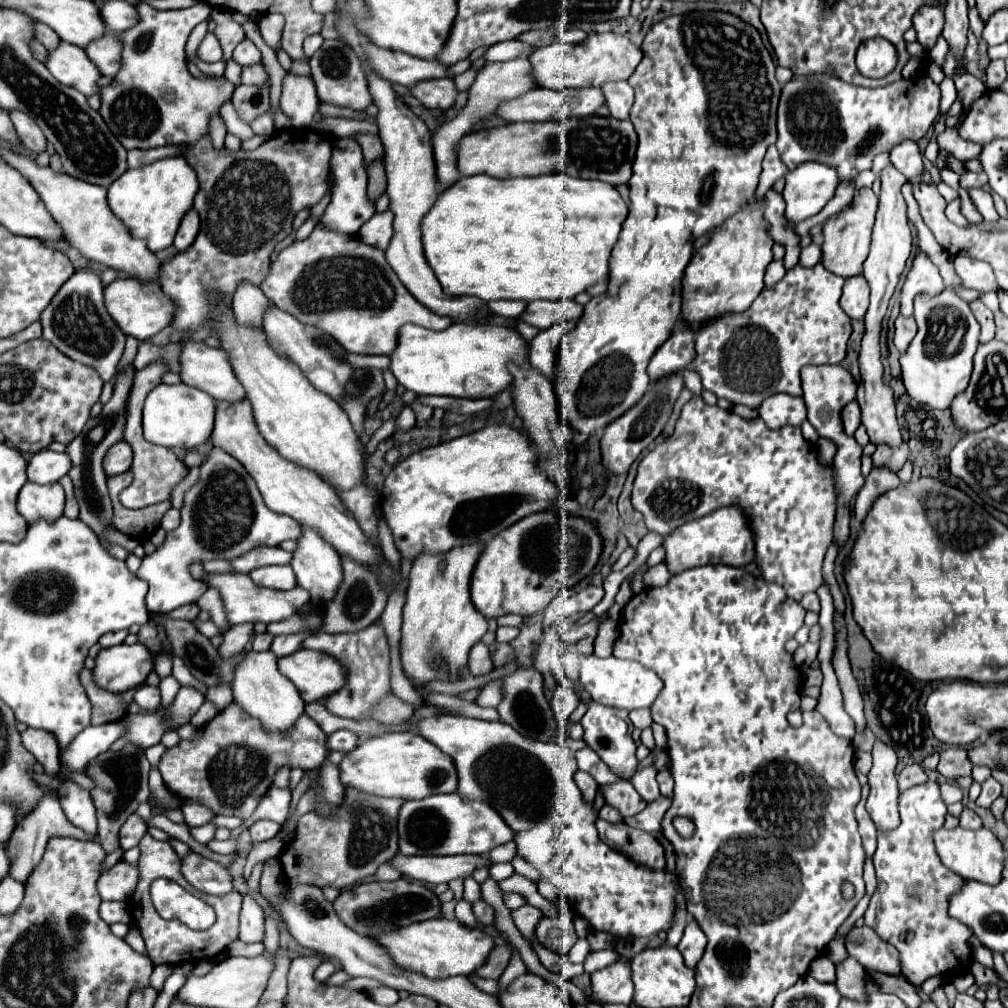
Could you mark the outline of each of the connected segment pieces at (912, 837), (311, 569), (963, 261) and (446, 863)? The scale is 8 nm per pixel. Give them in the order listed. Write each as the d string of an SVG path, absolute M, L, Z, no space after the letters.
M925 782L899 794L901 824L889 832L877 832L877 850L873 854L877 888L865 912L865 924L885 942L893 944L901 956L901 970L913 984L933 976L967 972L973 960L969 938L973 930L947 914L949 900L965 886L965 878L945 868L935 852L933 832L937 832L947 814L939 796L937 782Z
M303 528L303 536L297 542L297 550L293 552L291 568L297 576L297 584L305 588L311 594L311 600L319 606L329 604L337 594L337 588L341 588L343 584L343 566L339 554L329 544L325 544L325 540L321 540L311 528Z
M955 258L955 272L961 278L961 284L965 288L973 288L979 292L999 292L999 284L995 280L993 270L979 260L971 258Z
M395 854L389 864L403 876L431 884L466 878L477 866L489 866L487 856L401 856Z

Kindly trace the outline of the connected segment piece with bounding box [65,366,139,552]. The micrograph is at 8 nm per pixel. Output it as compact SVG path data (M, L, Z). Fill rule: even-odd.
M125 366L125 368L117 374L117 378L115 378L115 392L113 392L111 400L103 406L103 410L101 410L101 414L99 414L97 418L91 418L91 420L85 424L83 432L81 432L73 442L69 442L69 446L67 446L67 450L65 450L65 452L69 454L69 458L71 458L71 462L73 462L73 468L71 468L69 476L71 476L73 484L75 484L75 496L77 496L79 508L81 508L79 518L81 518L85 524L89 524L89 528L93 528L93 532L95 532L99 538L105 538L105 540L109 540L109 542L113 542L113 544L119 544L119 546L123 546L123 548L129 550L129 552L133 552L139 542L133 540L133 538L129 538L129 536L121 536L121 532L117 532L117 530L109 524L109 520L111 520L111 516L113 516L113 506L111 506L111 500L109 500L109 492L107 492L107 484L105 484L107 476L105 476L105 472L103 472L101 462L103 462L105 452L107 452L113 444L117 444L117 442L123 440L125 420L127 420L127 398L129 398L131 386L133 386L133 374L135 374L135 368L133 368L133 366Z

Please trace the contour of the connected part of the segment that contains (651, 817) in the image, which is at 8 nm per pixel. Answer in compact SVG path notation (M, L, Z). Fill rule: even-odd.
M659 796L655 802L647 804L647 808L631 818L625 818L625 824L641 828L645 832L659 832L661 830L661 818L667 812L667 808L671 806L671 798L669 796Z

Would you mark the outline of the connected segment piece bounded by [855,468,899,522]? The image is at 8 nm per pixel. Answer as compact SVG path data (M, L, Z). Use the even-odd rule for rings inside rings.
M887 468L871 470L871 474L865 478L861 492L855 498L855 518L859 522L863 522L867 518L867 512L871 510L871 504L875 504L875 500L879 496L883 496L885 492L889 492L891 488L897 488L897 486L899 486L897 474L889 472Z

